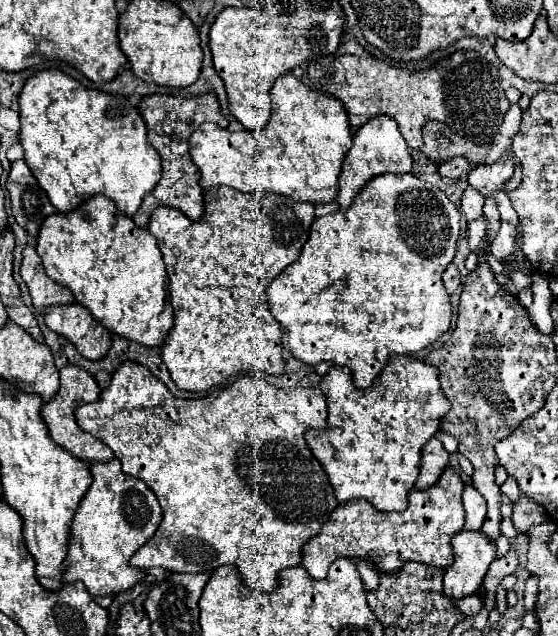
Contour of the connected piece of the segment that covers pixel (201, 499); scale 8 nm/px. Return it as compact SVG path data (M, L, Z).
M122 363L122 367L118 367L118 371L114 371L110 387L106 387L100 393L100 399L96 403L82 405L76 409L76 421L78 421L80 429L90 433L92 437L100 439L102 443L106 443L114 451L116 459L122 463L122 471L126 475L142 479L156 493L156 497L160 501L162 523L160 523L156 535L134 553L134 557L130 559L132 567L140 567L140 569L162 567L162 569L176 571L176 573L212 573L216 567L234 565L240 571L242 581L252 591L266 591L266 593L270 593L278 587L278 575L282 569L296 567L300 563L302 545L308 539L312 539L314 535L318 535L318 531L322 529L326 519L330 519L330 513L338 507L338 499L332 491L328 477L324 475L320 463L314 459L312 451L306 447L306 441L304 441L304 433L308 429L324 429L326 427L326 417L328 417L326 399L324 399L320 389L310 389L310 387L278 389L278 387L274 387L258 377L244 375L238 381L234 381L230 385L230 389L216 391L216 393L206 395L202 399L176 399L174 395L170 395L170 391L166 389L166 385L162 381L158 381L150 371L146 371L146 367L142 367L138 363Z

